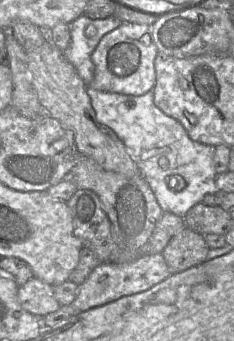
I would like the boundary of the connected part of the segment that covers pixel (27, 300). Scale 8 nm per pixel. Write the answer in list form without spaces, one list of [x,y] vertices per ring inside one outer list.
[[[35,276],[19,286],[17,293],[22,308],[35,316],[46,316],[61,307],[55,298],[54,287]]]

